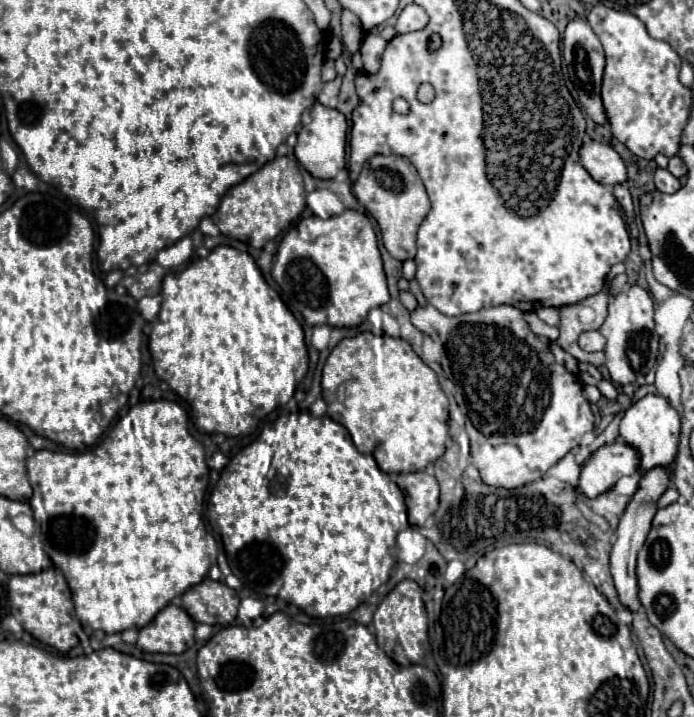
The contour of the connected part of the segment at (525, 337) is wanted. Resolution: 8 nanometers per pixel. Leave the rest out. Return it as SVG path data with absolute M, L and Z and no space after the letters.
M416 279L410 281L410 293L418 301L418 307L410 313L412 325L420 331L434 331L446 347L452 369L452 377L446 381L448 391L456 397L458 405L466 407L466 417L472 427L472 431L468 431L472 463L480 471L480 479L486 485L516 489L518 485L526 485L542 477L572 447L578 447L586 433L594 429L594 415L590 403L582 395L580 379L556 363L548 343L530 331L520 309L512 305L498 305L468 315L448 317L424 299Z

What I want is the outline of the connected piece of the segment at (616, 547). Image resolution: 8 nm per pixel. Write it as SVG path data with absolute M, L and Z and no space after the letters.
M654 467L654 469L642 471L640 479L638 479L638 489L632 495L632 499L620 519L620 525L618 525L618 539L612 545L612 553L610 553L610 573L614 577L614 585L616 585L622 605L628 607L630 611L636 611L640 607L638 585L636 585L636 555L638 555L640 547L644 545L644 539L652 527L652 517L658 509L658 499L672 485L672 479L674 479L672 471L668 471L664 467Z

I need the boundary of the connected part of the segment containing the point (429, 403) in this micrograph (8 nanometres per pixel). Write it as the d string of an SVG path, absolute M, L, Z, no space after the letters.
M372 333L342 339L326 359L322 371L322 399L328 405L328 417L344 425L358 451L372 455L382 471L422 471L428 463L444 455L444 443L448 439L448 397L440 389L436 373L412 351L410 343L388 335L378 343L374 343L374 339Z

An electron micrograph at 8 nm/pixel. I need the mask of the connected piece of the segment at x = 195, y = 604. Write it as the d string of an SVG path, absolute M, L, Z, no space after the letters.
M204 579L182 595L182 609L190 613L196 623L230 625L236 619L240 597L222 581Z

